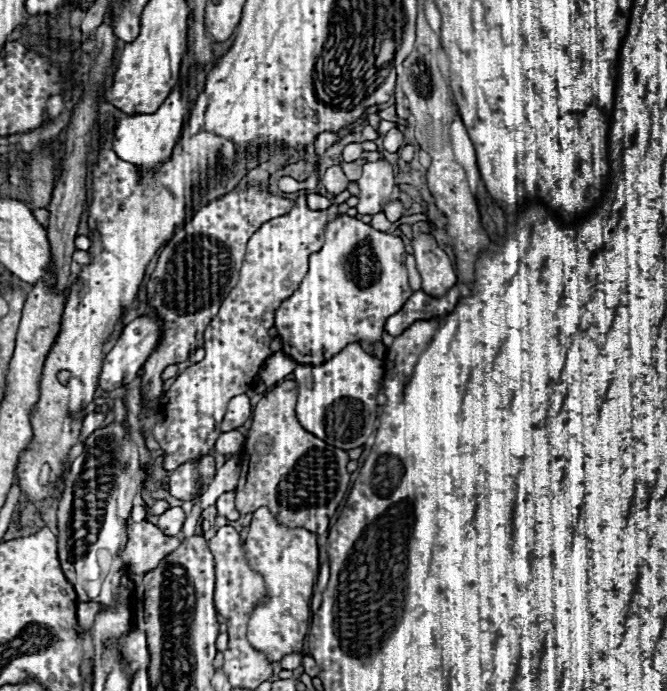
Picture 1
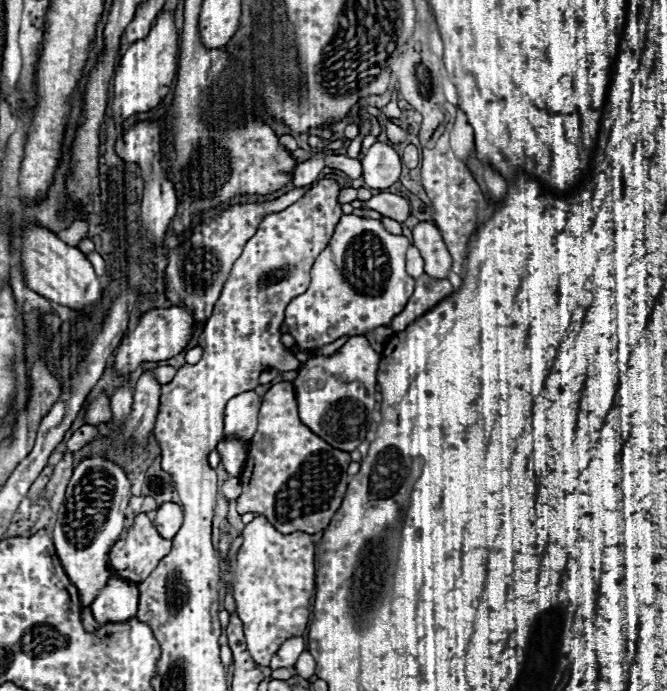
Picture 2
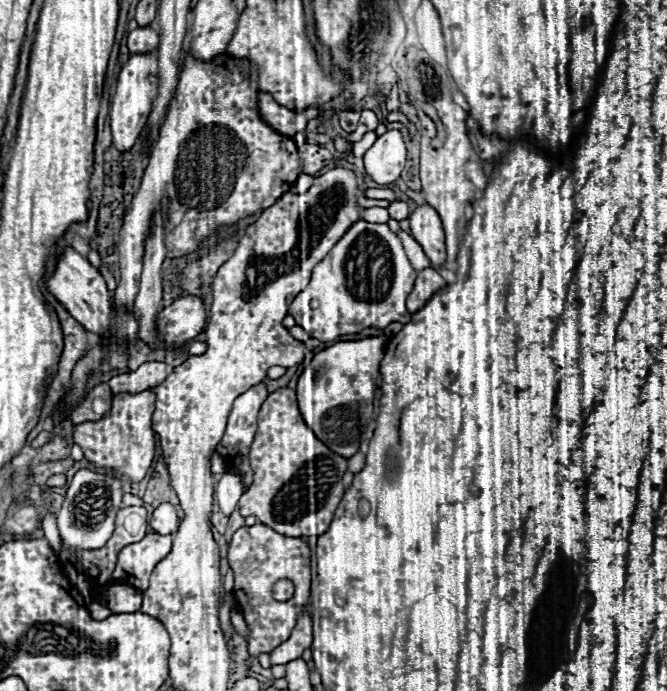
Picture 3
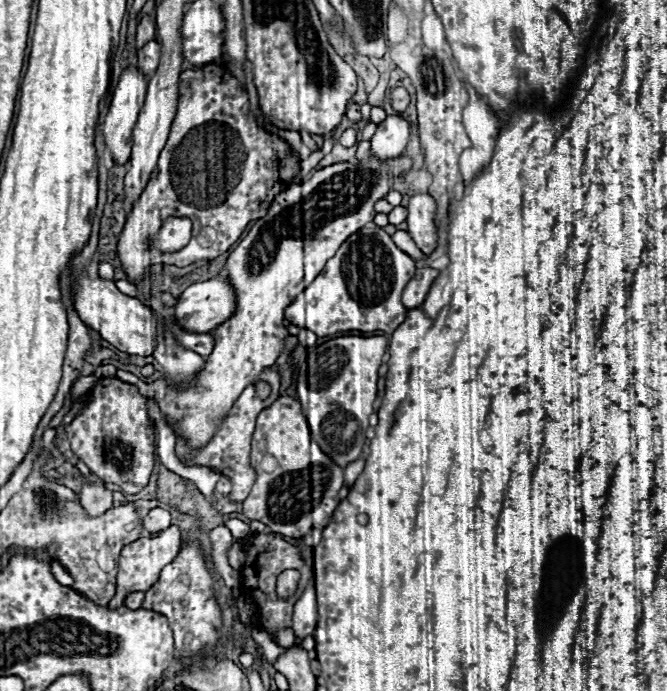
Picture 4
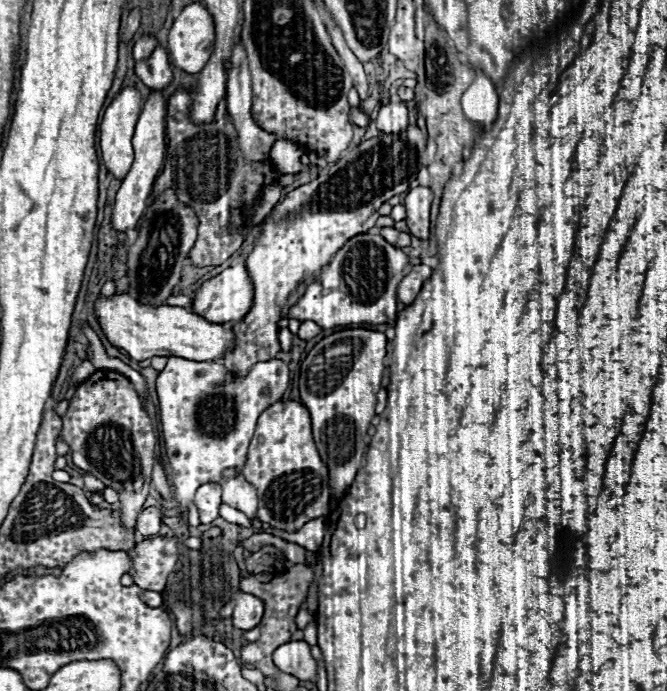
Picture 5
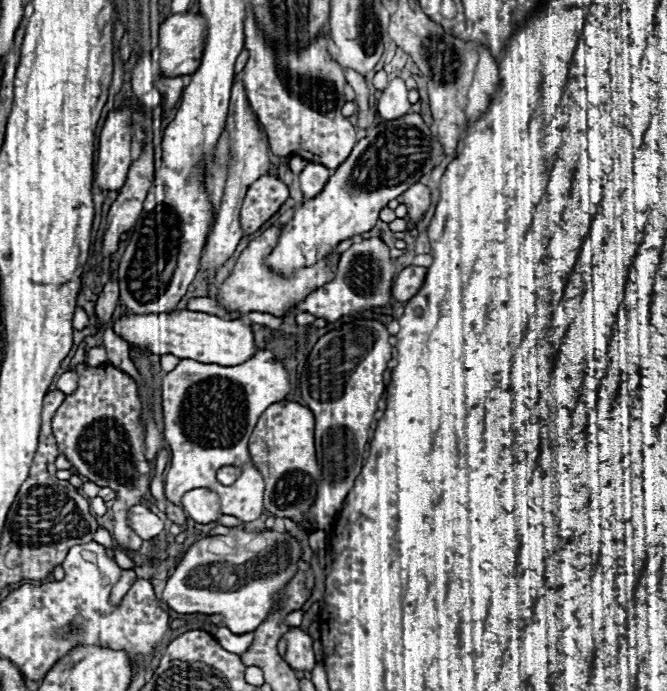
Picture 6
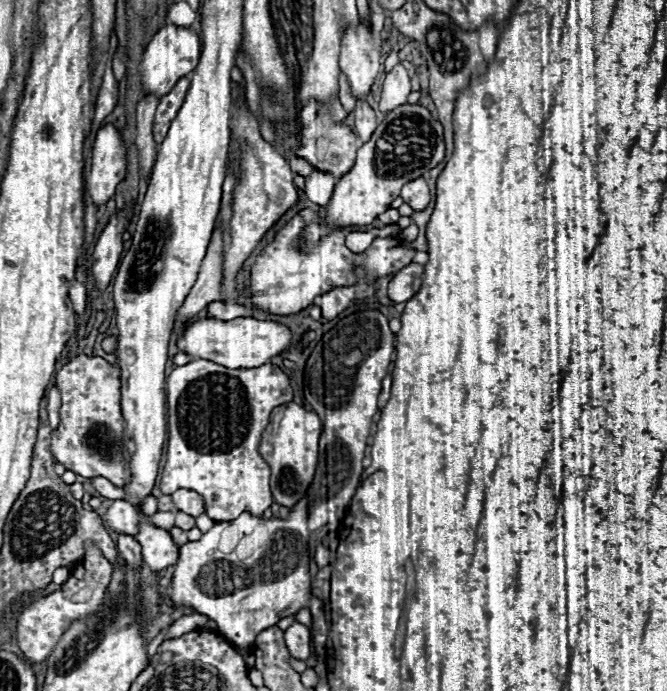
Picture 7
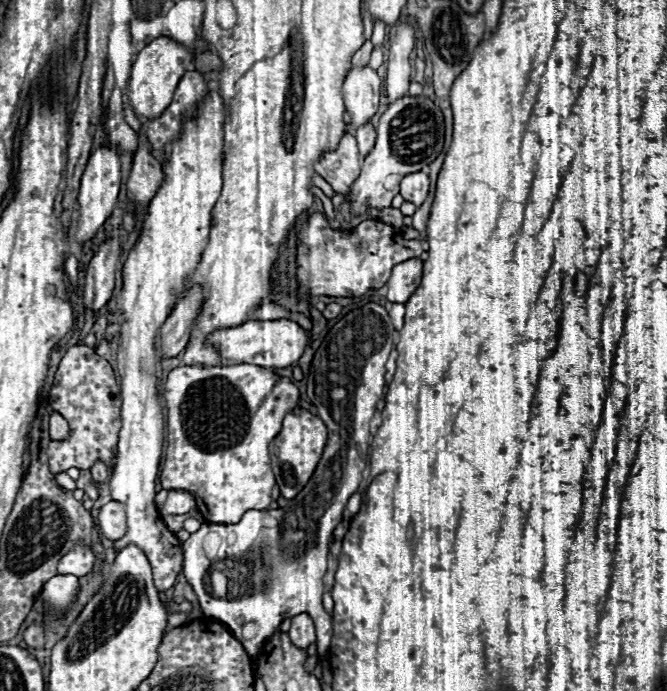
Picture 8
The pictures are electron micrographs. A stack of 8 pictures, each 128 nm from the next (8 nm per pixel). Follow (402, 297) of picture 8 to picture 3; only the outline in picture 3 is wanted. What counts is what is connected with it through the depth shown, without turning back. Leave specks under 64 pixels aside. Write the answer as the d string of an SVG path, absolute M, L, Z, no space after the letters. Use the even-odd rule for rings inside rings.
M426 268L426 270L420 270L418 272L418 278L416 278L416 284L414 284L414 290L410 292L408 296L408 312L414 314L418 312L430 298L436 290L444 288L446 286L446 280L434 270L434 268Z

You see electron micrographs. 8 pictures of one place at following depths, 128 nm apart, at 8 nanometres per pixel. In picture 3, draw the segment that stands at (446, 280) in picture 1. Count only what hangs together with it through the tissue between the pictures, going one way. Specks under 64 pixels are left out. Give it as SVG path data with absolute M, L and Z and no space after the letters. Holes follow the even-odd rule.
M422 204L416 206L416 210L410 214L408 220L410 220L410 234L424 248L432 266L444 264L446 260L444 228L438 212L430 204Z

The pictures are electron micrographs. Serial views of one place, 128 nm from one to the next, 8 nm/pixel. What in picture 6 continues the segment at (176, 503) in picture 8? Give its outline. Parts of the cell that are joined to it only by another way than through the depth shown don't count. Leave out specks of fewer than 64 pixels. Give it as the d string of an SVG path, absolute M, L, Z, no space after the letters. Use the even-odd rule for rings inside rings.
M190 490L182 496L182 508L198 524L216 522L220 514L218 498L210 490Z

